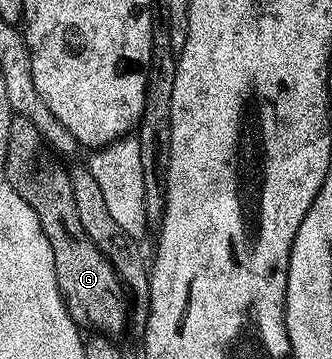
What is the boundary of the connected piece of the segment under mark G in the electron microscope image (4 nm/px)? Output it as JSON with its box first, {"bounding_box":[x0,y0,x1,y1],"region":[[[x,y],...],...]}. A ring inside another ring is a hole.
{"bounding_box":[23,167,131,338],"region":[[[64,167],[43,169],[23,188],[23,195],[25,201],[35,210],[51,242],[55,274],[69,317],[82,329],[114,338],[120,337],[125,324],[127,328],[131,320],[127,289],[118,278],[111,262],[107,262],[107,258],[91,242],[91,238],[87,238],[83,222],[79,222],[68,171]]]}

